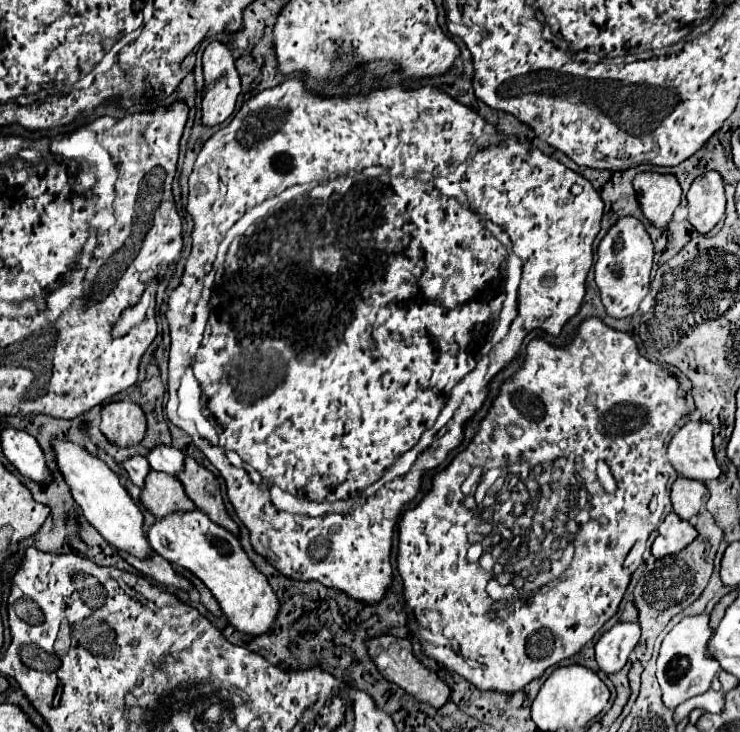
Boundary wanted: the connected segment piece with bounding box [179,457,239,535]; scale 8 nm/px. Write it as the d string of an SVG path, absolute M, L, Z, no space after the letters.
M187 457L185 459L185 469L179 473L179 481L183 483L185 493L197 505L197 509L207 513L207 517L213 523L229 529L235 535L239 533L237 523L229 517L229 513L223 505L221 491L219 491L219 481L209 469L199 465L195 459Z

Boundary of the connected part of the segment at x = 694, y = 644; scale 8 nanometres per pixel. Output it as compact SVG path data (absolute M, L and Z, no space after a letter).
M687 615L683 617L663 639L659 659L657 659L657 679L663 691L663 703L675 709L679 703L687 701L689 697L701 695L709 689L711 679L721 669L713 657L709 657L709 641L713 631L709 627L709 615Z

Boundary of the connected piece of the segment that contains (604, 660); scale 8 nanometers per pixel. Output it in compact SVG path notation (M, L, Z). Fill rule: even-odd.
M617 623L595 645L595 659L601 671L617 673L629 659L629 653L635 649L641 637L641 627L637 623Z

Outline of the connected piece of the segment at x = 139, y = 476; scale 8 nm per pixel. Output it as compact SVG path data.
M135 455L135 457L129 457L129 459L123 463L123 467L125 467L125 471L129 473L129 479L131 479L139 489L143 489L145 477L147 477L147 473L151 471L147 459L141 457L141 455Z

